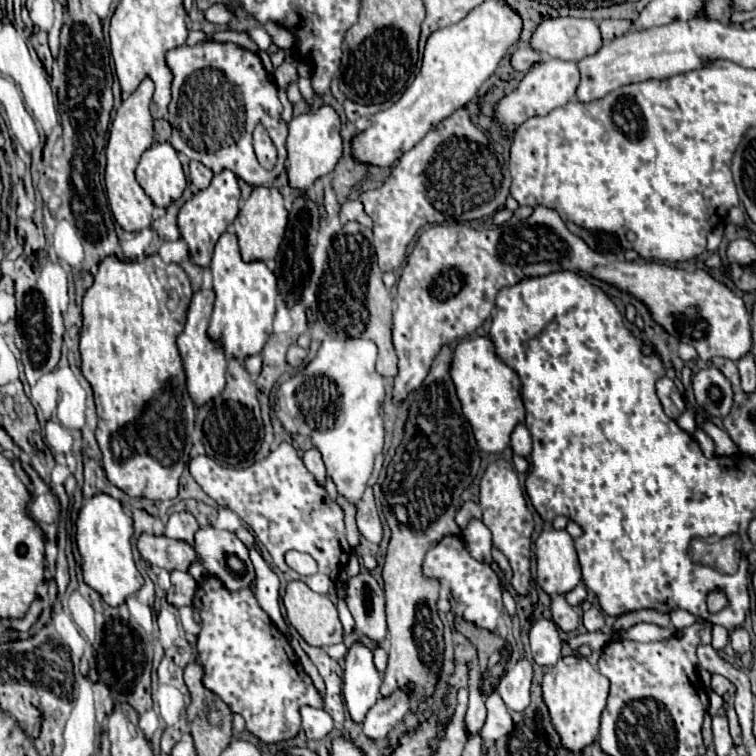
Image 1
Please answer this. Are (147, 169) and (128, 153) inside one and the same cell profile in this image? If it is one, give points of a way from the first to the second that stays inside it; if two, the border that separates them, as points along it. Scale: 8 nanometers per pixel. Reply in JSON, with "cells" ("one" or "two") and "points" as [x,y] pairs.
{"cells":"two","points":[[155,142],[142,154],[135,171],[138,184],[146,193],[146,196],[152,200],[155,207]]}

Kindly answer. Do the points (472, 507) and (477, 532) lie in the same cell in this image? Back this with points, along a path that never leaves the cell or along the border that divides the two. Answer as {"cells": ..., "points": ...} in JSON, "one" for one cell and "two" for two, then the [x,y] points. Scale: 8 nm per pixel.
{"cells":"two","points":[[463,537],[464,530],[468,527],[468,524],[472,520],[481,520]]}

